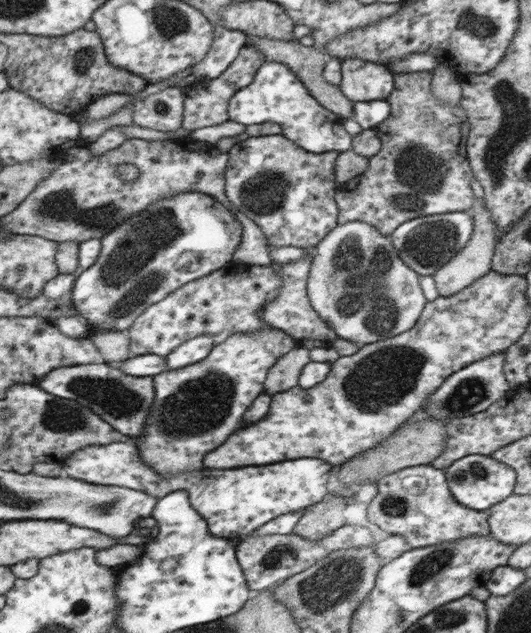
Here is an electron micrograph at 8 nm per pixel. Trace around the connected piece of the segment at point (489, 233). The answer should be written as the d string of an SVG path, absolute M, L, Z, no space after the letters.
M475 198L473 203L475 215L474 232L472 238L465 248L456 253L446 265L441 266L434 274L435 285L439 296L449 297L467 286L470 286L475 280L492 271L491 262L495 253L495 246L499 237L499 228L496 226L491 212L485 205L485 199Z

